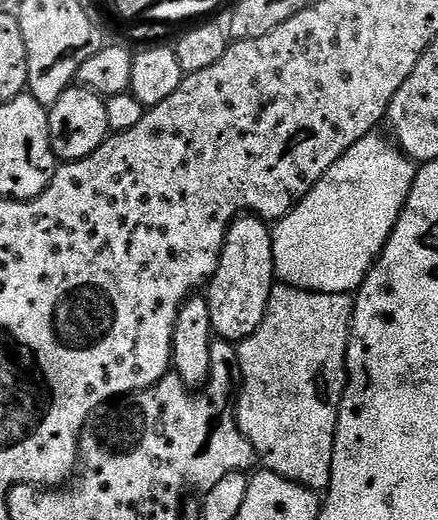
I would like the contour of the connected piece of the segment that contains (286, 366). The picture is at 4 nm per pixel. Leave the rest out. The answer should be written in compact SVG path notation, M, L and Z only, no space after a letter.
M276 284L271 291L271 298L267 304L267 314L257 331L243 341L238 342L239 375L241 388L237 393L237 412L239 414L239 430L249 439L255 448L256 458L261 462L262 468L269 473L276 473L293 483L305 486L306 489L326 491L331 485L331 472L333 471L333 447L337 435L339 422L339 401L337 391L347 387L347 344L351 341L351 320L355 314L355 298L350 293L314 293L308 289L298 289L292 285Z

